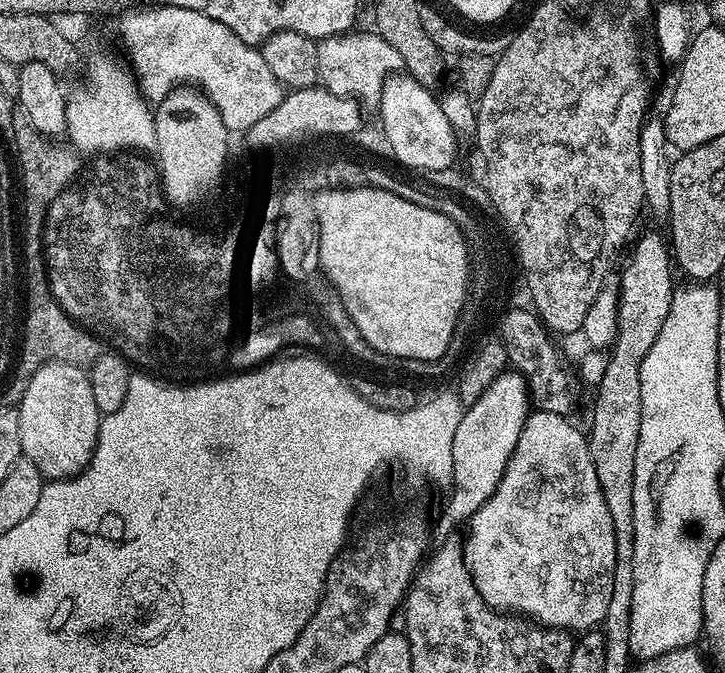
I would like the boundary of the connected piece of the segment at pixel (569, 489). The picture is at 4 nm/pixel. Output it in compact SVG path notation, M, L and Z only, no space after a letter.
M539 410L531 413L528 425L524 428L523 434L520 436L518 446L514 450L514 454L508 463L508 469L504 471L504 481L501 482L500 488L490 499L482 505L482 507L473 514L471 520L467 521L466 528L469 528L468 540L464 544L464 561L468 567L470 578L474 582L474 586L478 590L478 594L495 612L505 614L515 614L520 618L527 618L535 623L542 624L546 628L563 628L569 634L583 634L589 630L595 629L597 626L603 625L606 618L606 610L610 606L610 594L614 590L614 566L616 565L616 539L614 538L614 522L610 522L610 510L606 510L606 498L602 498L602 486L598 486L598 474L594 474L594 462L590 458L590 450L588 449L588 437L583 431L580 432L572 425L573 421L567 416L559 416L558 414L550 414L549 412L541 412Z

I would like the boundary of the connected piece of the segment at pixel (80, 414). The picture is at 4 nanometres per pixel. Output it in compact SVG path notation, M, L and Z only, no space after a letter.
M50 361L30 379L18 403L20 451L23 459L34 462L49 481L80 475L90 462L98 442L102 413L94 406L87 371L78 365Z

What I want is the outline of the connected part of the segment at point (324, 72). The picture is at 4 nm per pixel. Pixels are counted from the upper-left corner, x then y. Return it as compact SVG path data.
M353 30L342 36L330 36L316 45L318 50L319 83L330 94L349 97L361 105L379 105L380 95L384 90L384 83L388 77L399 73L404 68L402 54L390 46L375 31L359 32Z

